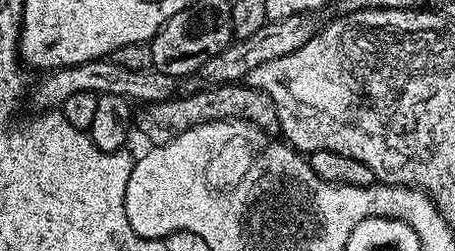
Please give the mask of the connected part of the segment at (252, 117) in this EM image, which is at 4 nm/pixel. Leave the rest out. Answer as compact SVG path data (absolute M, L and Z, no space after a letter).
M244 82L218 84L204 90L206 92L193 92L190 96L178 95L176 98L144 105L140 109L142 112L138 111L135 116L136 131L138 128L150 140L148 143L156 146L171 142L176 136L191 130L195 125L206 124L212 120L246 120L268 133L272 133L278 127L275 102L271 102L271 98L263 94L263 90L255 90Z

